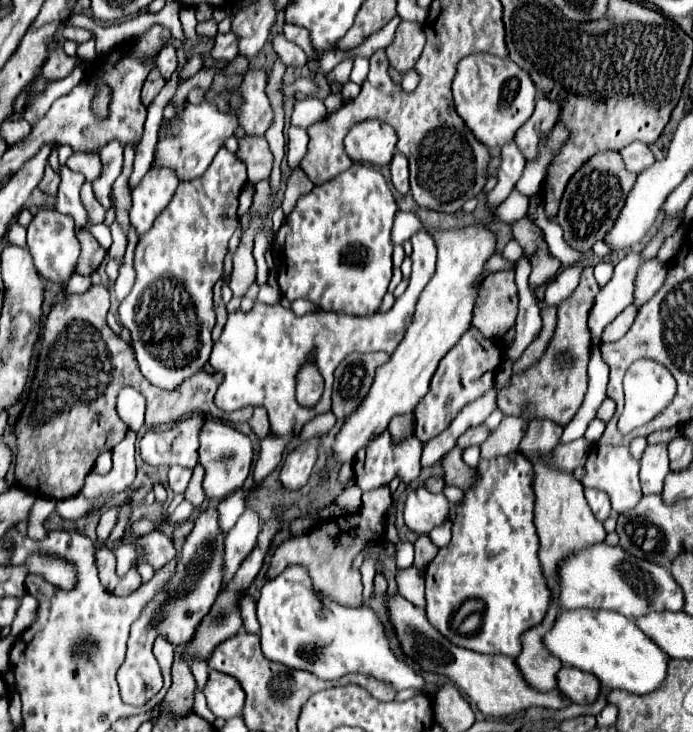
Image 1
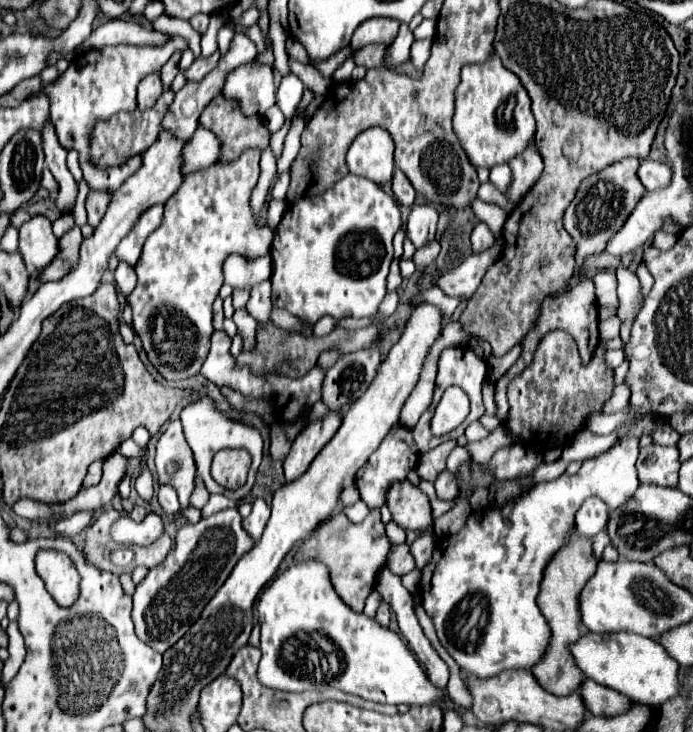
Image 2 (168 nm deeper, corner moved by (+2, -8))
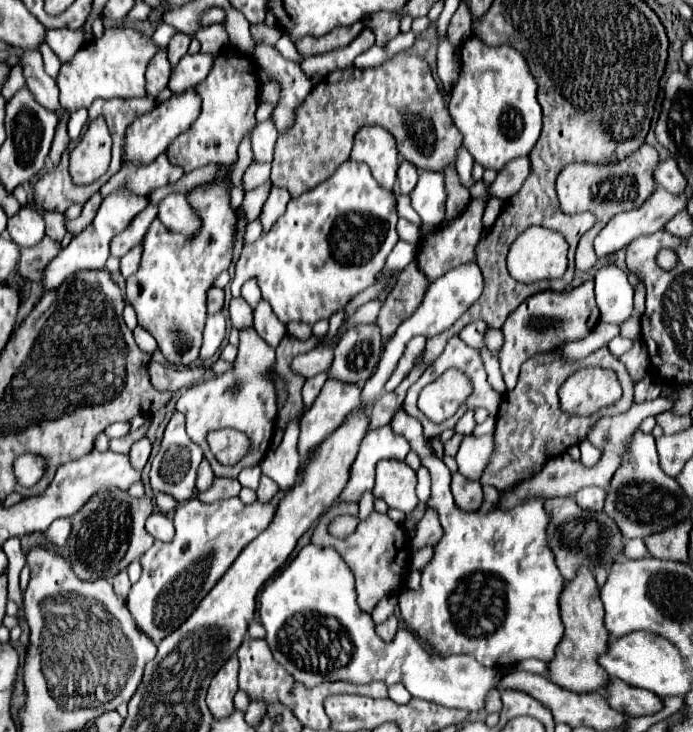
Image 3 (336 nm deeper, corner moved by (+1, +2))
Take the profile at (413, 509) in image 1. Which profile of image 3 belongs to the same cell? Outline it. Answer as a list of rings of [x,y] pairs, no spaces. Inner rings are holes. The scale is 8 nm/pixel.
[[[383,460],[375,466],[375,498],[381,498],[387,502],[389,508],[403,510],[405,514],[411,514],[417,506],[417,476],[415,470],[411,470],[405,462],[399,460]]]

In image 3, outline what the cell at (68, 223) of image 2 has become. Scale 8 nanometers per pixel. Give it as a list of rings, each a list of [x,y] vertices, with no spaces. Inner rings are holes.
[[[43,212],[43,218],[45,218],[45,224],[47,224],[45,234],[47,234],[51,240],[61,242],[63,236],[65,236],[65,228],[63,228],[65,216],[63,216],[63,214],[55,214],[55,212]]]

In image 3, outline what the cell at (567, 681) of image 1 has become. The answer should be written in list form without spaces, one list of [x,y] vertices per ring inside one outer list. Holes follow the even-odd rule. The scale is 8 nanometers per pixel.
[[[611,680],[607,686],[609,704],[627,716],[647,716],[663,710],[663,700],[643,688],[633,688],[623,680]]]

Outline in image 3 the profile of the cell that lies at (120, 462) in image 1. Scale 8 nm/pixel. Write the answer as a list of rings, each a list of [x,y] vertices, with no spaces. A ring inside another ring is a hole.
[[[69,518],[55,520],[55,522],[47,528],[45,538],[47,538],[47,542],[49,542],[49,544],[53,544],[53,546],[57,546],[57,548],[61,548],[61,546],[65,544],[67,536],[69,536],[69,530],[71,530],[71,522],[69,522]]]

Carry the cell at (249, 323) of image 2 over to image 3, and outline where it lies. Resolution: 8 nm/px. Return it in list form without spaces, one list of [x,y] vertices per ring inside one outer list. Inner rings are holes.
[[[243,330],[233,368],[221,376],[215,376],[213,380],[195,384],[177,400],[177,410],[183,412],[187,418],[187,434],[195,444],[203,448],[203,454],[209,460],[215,476],[237,478],[237,474],[245,466],[259,464],[261,458],[267,454],[275,432],[275,418],[277,418],[277,392],[275,392],[275,382],[271,380],[273,366],[275,366],[275,350],[267,346],[263,338],[255,334],[255,330]],[[235,382],[241,384],[239,392],[231,392],[231,384]],[[227,426],[241,430],[251,440],[251,450],[247,452],[247,458],[243,458],[243,462],[237,462],[235,466],[219,466],[211,450],[207,450],[207,440],[205,440],[207,432],[227,428]]]

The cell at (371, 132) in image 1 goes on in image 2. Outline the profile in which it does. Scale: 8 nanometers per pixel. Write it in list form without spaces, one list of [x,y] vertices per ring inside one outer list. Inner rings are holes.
[[[368,128],[360,132],[346,154],[352,174],[364,176],[376,184],[386,184],[394,170],[394,142],[384,128]]]

